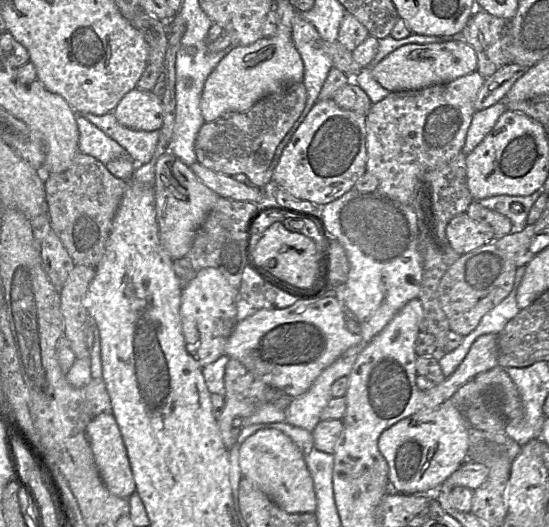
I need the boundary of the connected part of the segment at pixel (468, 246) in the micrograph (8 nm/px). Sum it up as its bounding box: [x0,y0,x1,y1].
[446,213,496,255]

